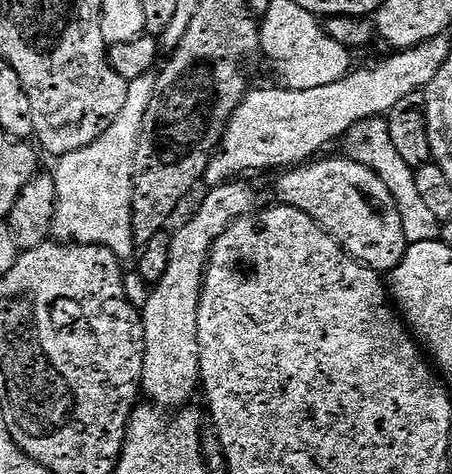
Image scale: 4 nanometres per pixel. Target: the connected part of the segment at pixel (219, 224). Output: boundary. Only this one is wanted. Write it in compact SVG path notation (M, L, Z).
M233 180L211 187L200 207L180 231L171 235L170 262L166 274L151 287L148 302L142 308L142 360L139 389L153 407L180 408L200 386L200 358L196 355L196 313L204 267L218 235L236 218L244 218L257 209L256 194L244 183Z

